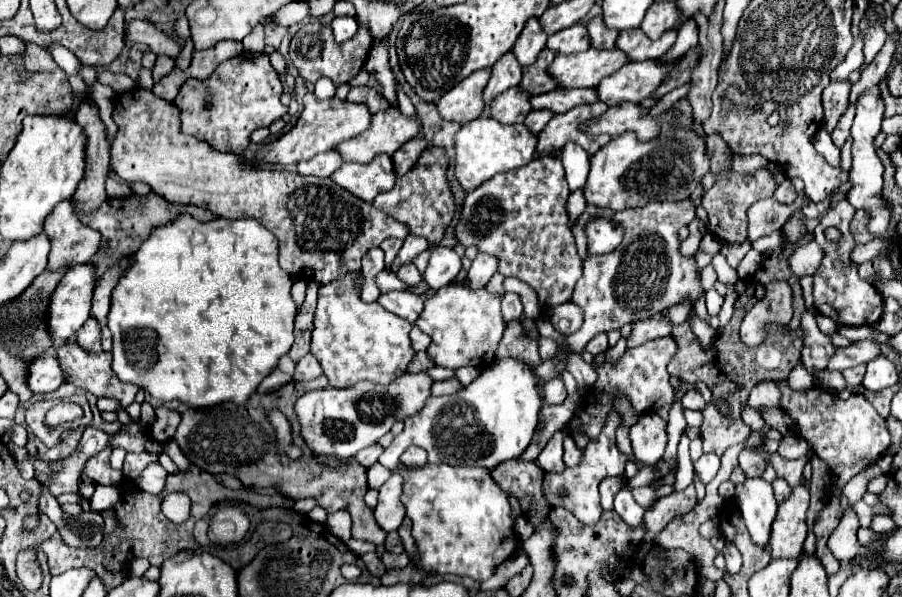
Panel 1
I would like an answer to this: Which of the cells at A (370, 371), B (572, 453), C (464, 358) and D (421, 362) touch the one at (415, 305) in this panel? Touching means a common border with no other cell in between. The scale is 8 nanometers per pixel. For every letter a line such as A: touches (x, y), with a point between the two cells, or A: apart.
A: touches (393, 313)
B: apart
C: touches (421, 311)
D: apart

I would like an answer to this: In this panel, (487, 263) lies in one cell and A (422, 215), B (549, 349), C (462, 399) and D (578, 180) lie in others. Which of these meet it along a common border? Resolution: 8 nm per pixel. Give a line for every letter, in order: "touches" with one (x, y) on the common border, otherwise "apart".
A: apart
B: apart
C: apart
D: apart

